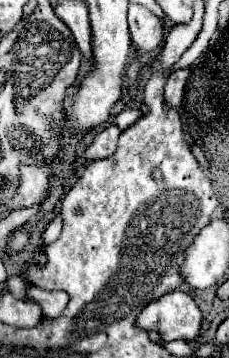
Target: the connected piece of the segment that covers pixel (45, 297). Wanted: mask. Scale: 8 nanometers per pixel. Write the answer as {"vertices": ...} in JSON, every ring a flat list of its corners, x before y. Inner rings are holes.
{"vertices":[[28,284,26,286,26,300,34,302,42,308,42,314,48,318,54,318,58,314,62,314,62,310,68,304,68,294,66,292,50,292,38,286]]}

